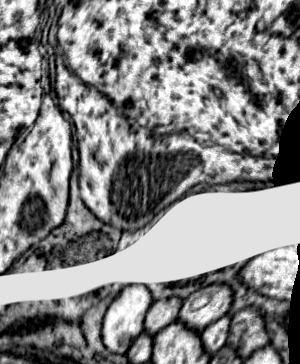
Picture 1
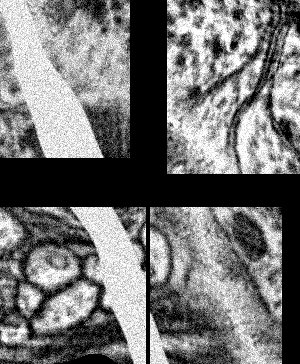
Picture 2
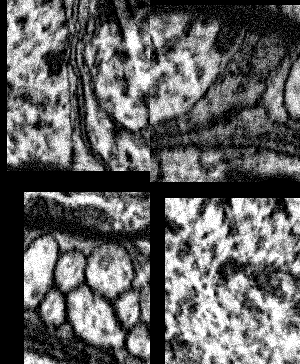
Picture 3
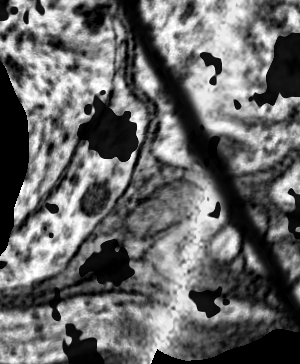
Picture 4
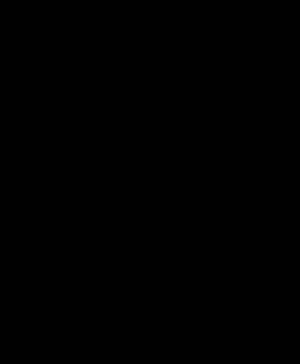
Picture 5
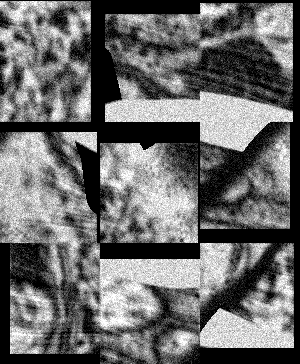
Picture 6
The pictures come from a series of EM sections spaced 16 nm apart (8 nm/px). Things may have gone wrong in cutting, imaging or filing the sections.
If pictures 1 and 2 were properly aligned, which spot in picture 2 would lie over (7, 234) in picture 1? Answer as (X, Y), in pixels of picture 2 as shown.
(272, 262)

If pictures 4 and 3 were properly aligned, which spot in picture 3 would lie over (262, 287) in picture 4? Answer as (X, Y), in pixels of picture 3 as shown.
(93, 355)

